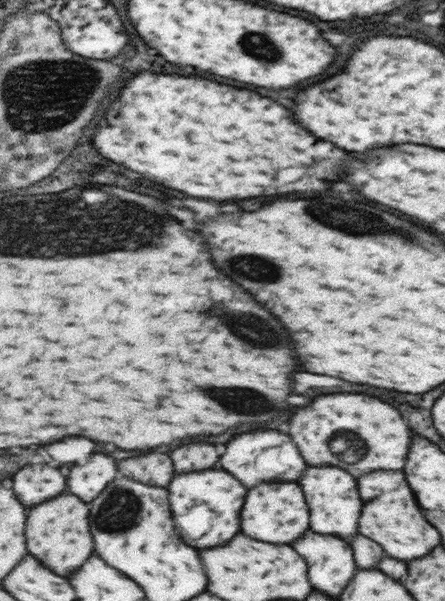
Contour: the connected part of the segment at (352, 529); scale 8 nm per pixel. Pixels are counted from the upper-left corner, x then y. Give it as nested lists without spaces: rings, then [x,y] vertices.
[[[334,466],[312,468],[308,470],[308,478],[300,482],[304,490],[308,490],[308,502],[312,502],[312,530],[318,534],[336,534],[338,538],[354,538],[358,534],[358,518],[364,508],[360,500],[356,480]]]

